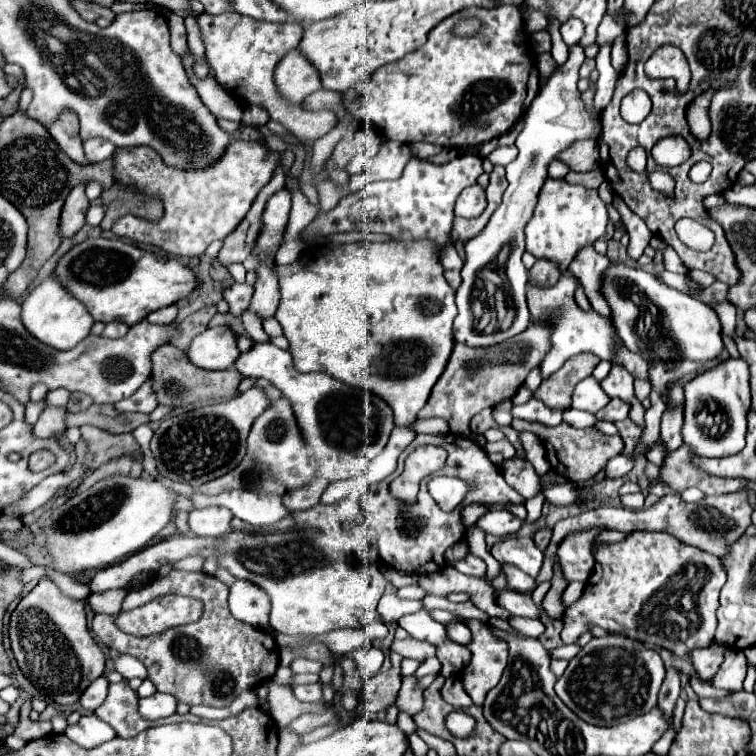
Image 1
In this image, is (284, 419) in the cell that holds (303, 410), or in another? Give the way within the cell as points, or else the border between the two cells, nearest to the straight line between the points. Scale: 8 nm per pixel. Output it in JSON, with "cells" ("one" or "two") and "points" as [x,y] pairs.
{"cells":"two","points":[[282,396],[285,396],[290,401],[300,434],[304,442],[311,448],[313,457],[316,460]]}

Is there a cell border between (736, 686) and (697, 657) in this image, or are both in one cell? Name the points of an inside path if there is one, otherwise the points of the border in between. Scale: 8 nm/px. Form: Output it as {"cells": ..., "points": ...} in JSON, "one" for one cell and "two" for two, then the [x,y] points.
{"cells":"two","points":[[710,683],[711,681],[713,681],[713,679],[715,679],[716,674],[720,671],[720,666],[723,662],[723,653],[725,653],[727,649]]}

